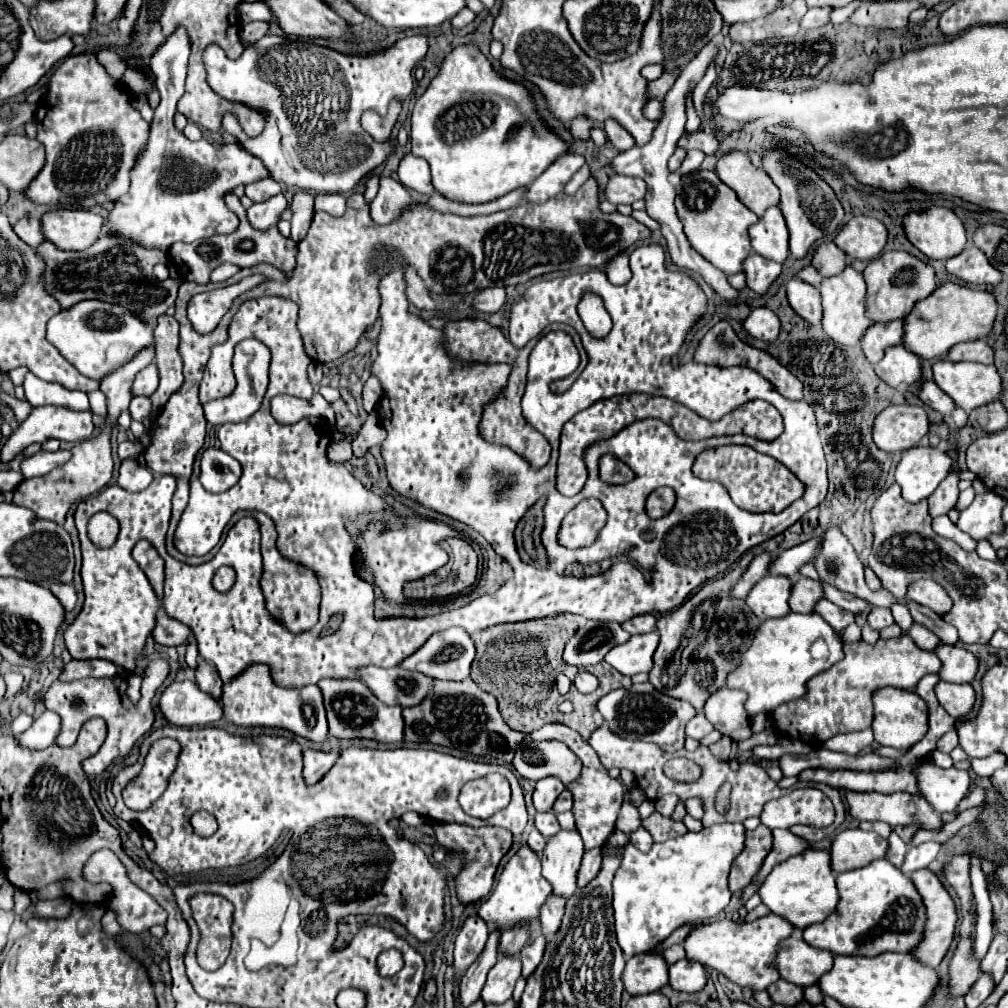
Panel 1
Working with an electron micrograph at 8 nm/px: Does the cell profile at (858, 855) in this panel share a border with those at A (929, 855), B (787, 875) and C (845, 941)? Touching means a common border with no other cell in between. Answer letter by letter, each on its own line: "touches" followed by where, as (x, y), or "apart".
A: apart
B: touches (830, 863)
C: touches (861, 867)

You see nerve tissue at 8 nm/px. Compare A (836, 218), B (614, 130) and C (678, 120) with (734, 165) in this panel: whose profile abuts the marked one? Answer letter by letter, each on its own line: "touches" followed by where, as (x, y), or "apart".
A: touches (775, 185)
B: apart
C: apart

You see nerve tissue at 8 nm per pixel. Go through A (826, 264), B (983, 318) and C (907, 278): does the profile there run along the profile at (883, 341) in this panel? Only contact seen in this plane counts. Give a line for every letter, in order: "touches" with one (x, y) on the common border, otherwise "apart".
A: apart
B: touches (903, 331)
C: touches (889, 322)

